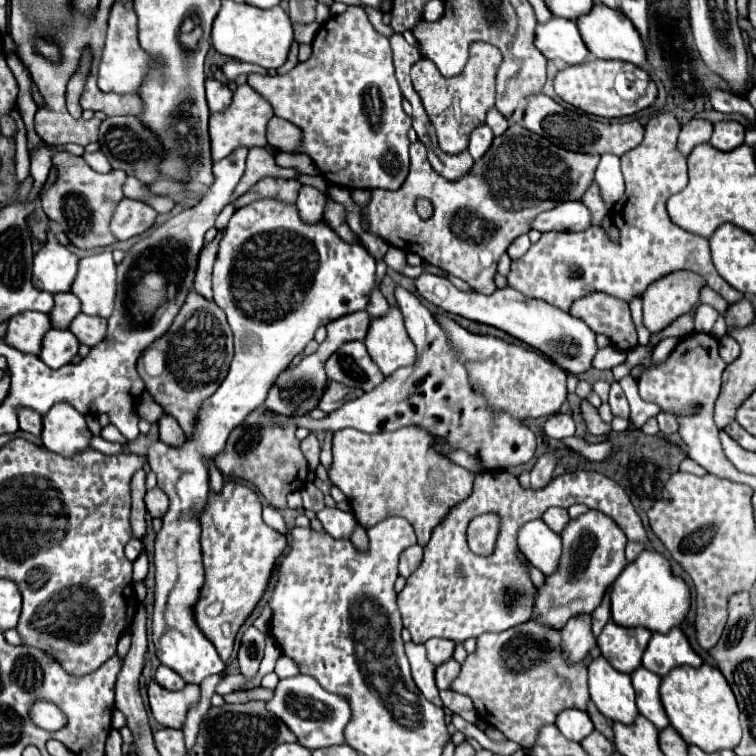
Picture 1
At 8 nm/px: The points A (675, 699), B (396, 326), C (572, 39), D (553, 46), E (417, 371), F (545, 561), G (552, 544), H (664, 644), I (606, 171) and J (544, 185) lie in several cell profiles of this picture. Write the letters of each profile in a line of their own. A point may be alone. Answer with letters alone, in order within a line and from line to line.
A
B
C D
E
F G
H
I
J

